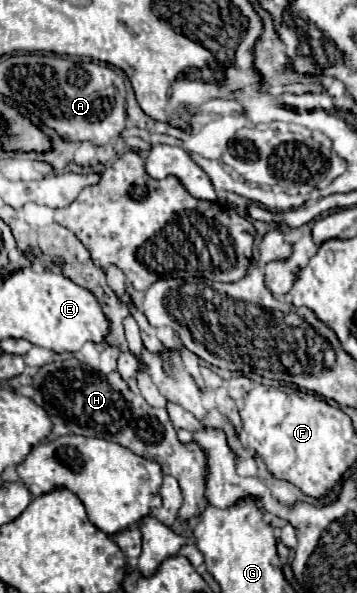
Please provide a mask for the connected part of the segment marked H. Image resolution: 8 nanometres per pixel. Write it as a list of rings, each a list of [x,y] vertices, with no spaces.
[[[70,358],[42,366],[34,376],[34,390],[36,404],[40,404],[50,414],[54,426],[66,426],[72,434],[104,438],[122,446],[130,446],[142,458],[158,462],[164,474],[174,476],[184,496],[180,518],[198,518],[208,508],[206,452],[196,442],[182,444],[176,438],[176,430],[166,408],[152,408],[142,398],[134,378],[122,380],[118,372],[100,374],[90,366],[80,364],[76,358]]]

